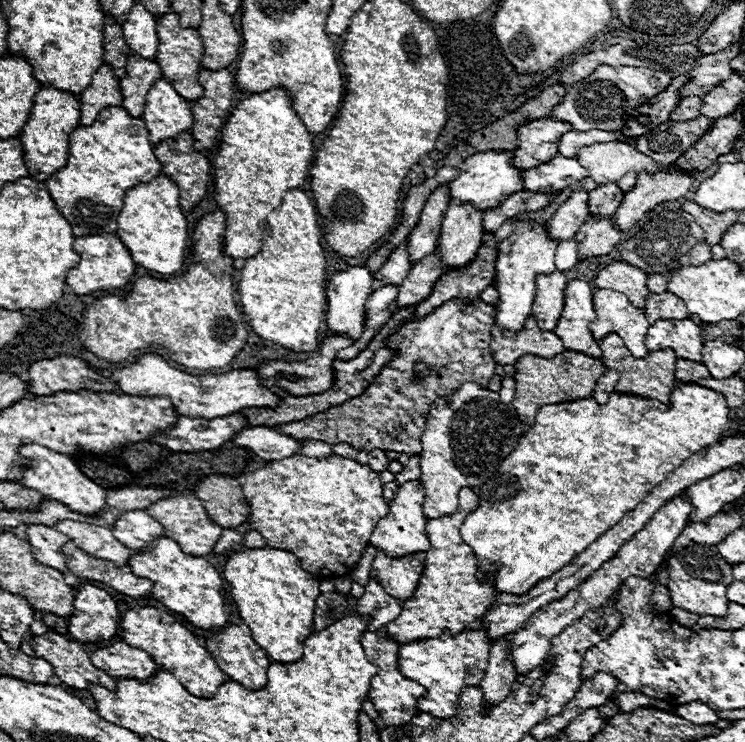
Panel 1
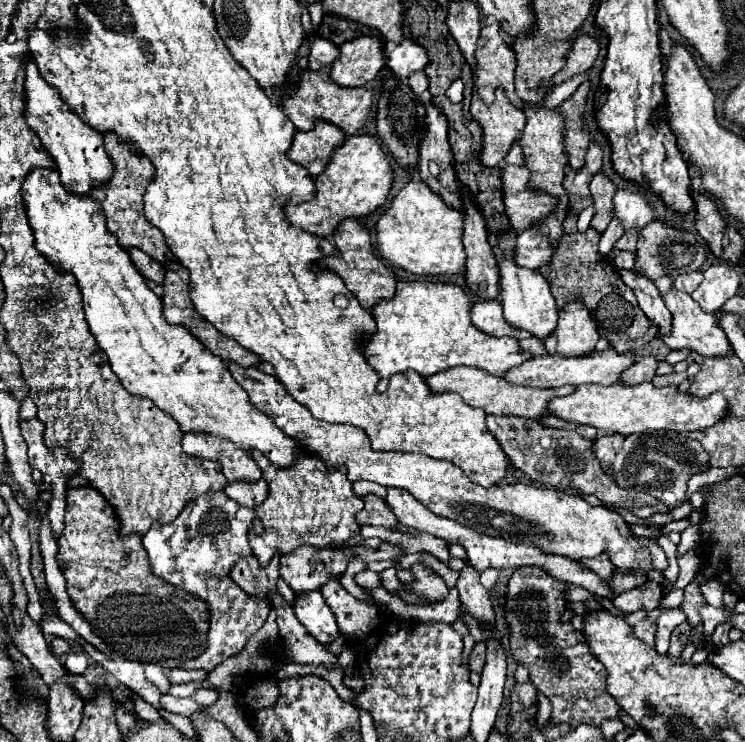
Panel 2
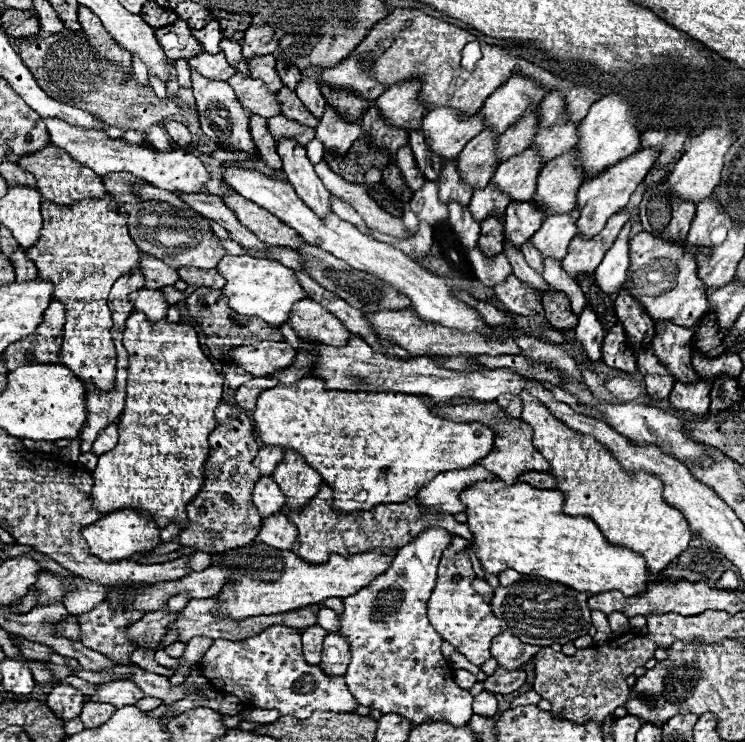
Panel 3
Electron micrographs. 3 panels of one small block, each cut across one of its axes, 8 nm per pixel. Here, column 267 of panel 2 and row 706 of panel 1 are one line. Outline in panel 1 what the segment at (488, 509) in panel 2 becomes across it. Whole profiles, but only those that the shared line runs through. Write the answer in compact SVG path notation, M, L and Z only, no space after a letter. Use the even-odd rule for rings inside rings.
M364 632L360 638L360 644L364 648L364 654L368 656L368 660L378 668L376 676L370 680L370 690L368 690L368 698L374 704L374 708L380 714L384 724L404 724L410 722L412 716L418 714L416 710L416 700L424 694L424 688L418 682L412 682L408 678L404 678L398 672L398 644L394 644L388 638L378 638L374 632Z

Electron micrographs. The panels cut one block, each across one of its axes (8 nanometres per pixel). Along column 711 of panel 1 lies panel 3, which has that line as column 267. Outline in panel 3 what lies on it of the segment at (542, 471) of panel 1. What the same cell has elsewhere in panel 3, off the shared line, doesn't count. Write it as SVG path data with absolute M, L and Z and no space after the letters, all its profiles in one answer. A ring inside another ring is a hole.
M304 376L298 382L286 386L278 384L258 396L258 404L252 416L254 432L266 446L280 446L296 450L310 468L320 472L324 482L334 490L336 512L352 514L358 510L370 510L378 504L408 502L424 488L434 476L448 470L464 470L480 462L494 444L494 432L478 422L452 422L432 414L434 402L424 396L402 392L350 392L350 390L326 390L322 380Z

